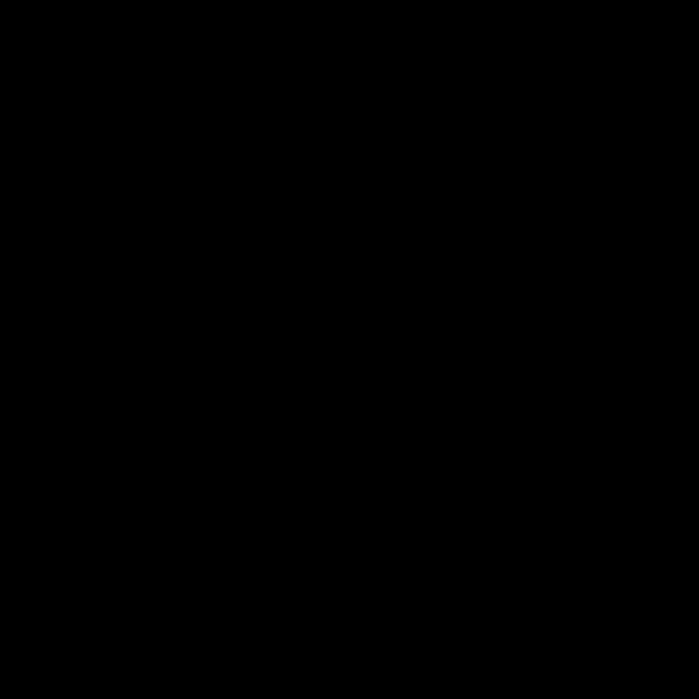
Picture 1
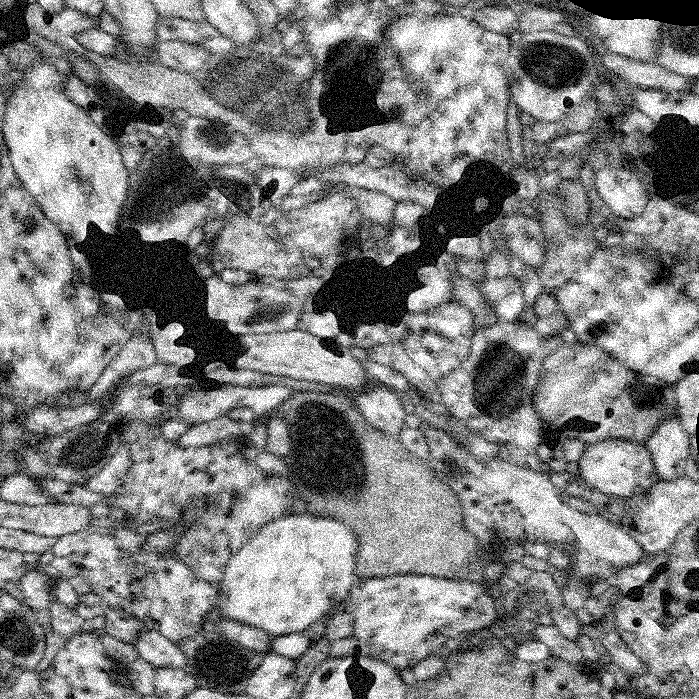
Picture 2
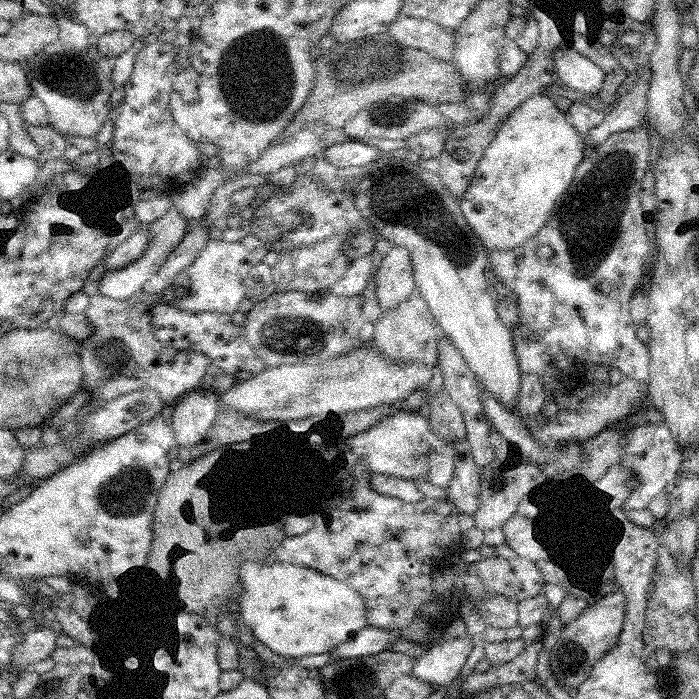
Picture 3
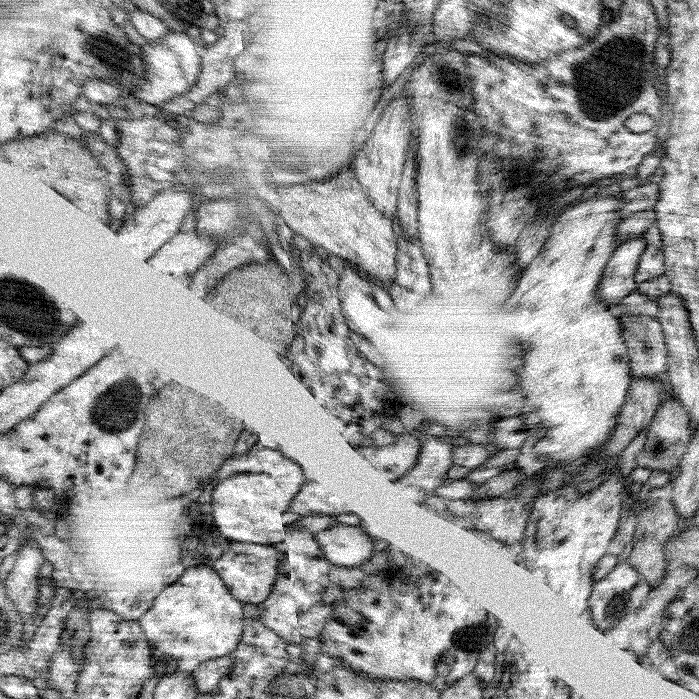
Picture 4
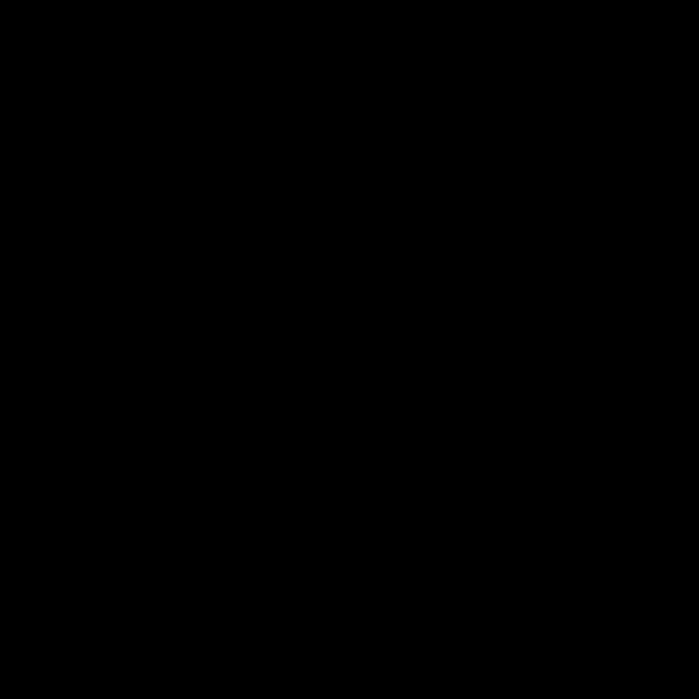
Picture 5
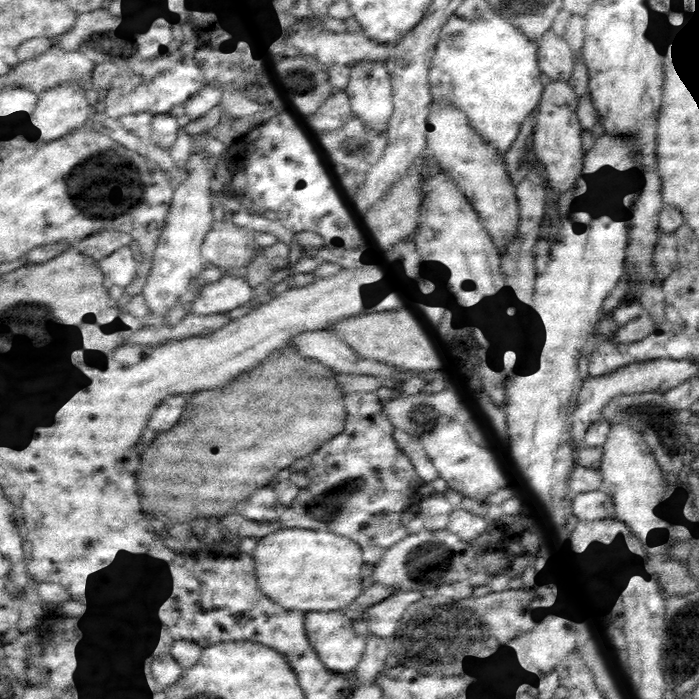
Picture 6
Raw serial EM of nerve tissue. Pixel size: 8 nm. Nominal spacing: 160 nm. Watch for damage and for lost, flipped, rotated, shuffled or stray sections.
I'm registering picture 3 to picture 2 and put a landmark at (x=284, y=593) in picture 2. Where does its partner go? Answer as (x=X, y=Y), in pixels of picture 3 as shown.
(x=284, y=616)

